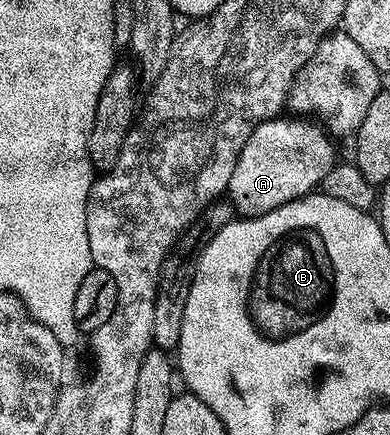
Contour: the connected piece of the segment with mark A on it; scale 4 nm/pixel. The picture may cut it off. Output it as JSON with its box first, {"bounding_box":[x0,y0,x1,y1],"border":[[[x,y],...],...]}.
{"bounding_box":[228,116,336,217],"border":[[[286,116],[273,117],[252,131],[240,153],[236,171],[232,171],[228,199],[242,217],[259,217],[284,203],[315,192],[324,175],[328,175],[336,163],[334,145],[325,128],[310,119]]]}

